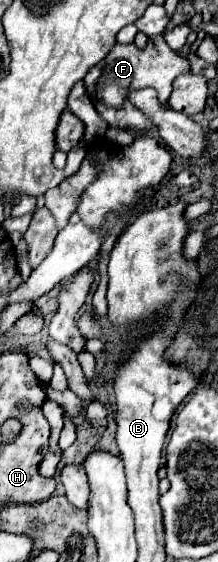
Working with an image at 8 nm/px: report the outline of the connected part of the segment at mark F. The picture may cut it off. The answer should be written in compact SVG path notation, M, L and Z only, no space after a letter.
M151 36L145 50L139 50L133 44L113 46L113 50L85 74L83 82L85 82L85 88L91 96L95 110L99 112L99 116L105 122L109 122L109 126L133 130L135 134L143 134L151 128L151 120L147 120L147 116L143 116L123 96L127 96L127 92L131 92L131 90L139 90L139 88L149 86L149 88L155 88L159 92L159 100L163 100L163 104L167 104L175 76L185 74L185 72L189 72L189 62L183 56L179 56L177 52L173 52L165 44L163 36Z

